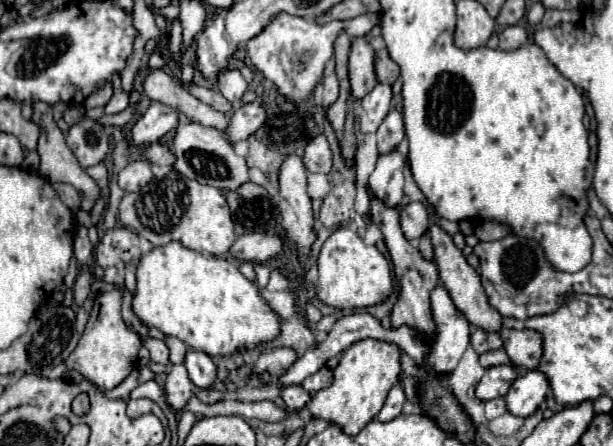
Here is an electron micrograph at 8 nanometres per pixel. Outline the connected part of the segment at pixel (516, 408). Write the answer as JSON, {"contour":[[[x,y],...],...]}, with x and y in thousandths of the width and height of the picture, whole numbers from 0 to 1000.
{"contour":[[[878,827],[855,836],[848,850],[835,859],[835,872],[829,872],[825,886],[829,926],[842,935],[865,935],[878,917],[878,908],[891,895],[894,872],[897,863],[887,836],[881,836]]]}

